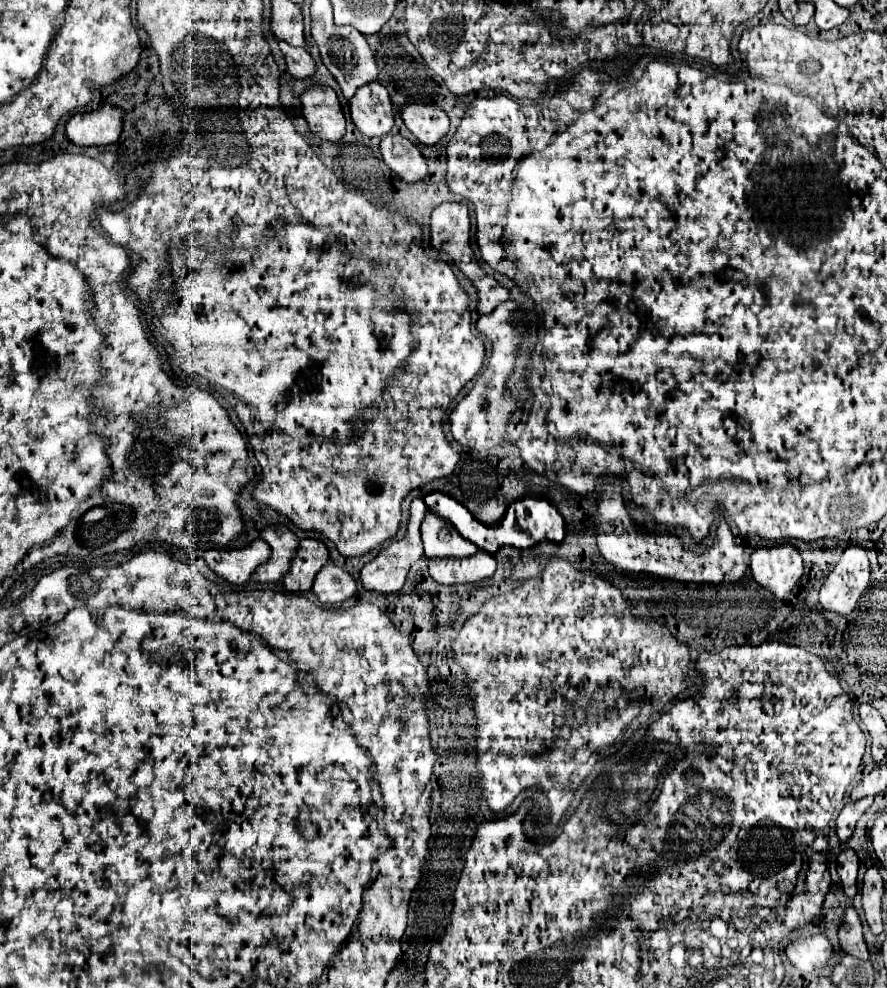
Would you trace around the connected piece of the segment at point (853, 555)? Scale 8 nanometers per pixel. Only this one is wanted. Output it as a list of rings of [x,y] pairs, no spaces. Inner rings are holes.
[[[848,546],[820,588],[820,606],[848,614],[870,584],[870,560],[862,546]]]

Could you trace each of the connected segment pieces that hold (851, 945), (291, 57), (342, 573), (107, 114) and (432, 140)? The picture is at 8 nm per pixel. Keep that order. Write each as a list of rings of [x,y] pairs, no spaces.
[[[848,906],[844,912],[842,926],[838,930],[838,938],[840,938],[840,948],[846,954],[856,956],[860,960],[868,960],[868,948],[866,948],[866,942],[862,936],[862,922],[852,906]]]
[[[280,42],[280,50],[282,50],[284,58],[286,58],[286,66],[288,66],[288,72],[292,74],[292,78],[306,80],[316,72],[314,60],[304,48],[286,46],[286,42]]]
[[[330,562],[316,576],[312,590],[320,602],[338,604],[356,594],[356,580],[352,578],[352,574]]]
[[[102,106],[94,112],[76,114],[66,124],[66,138],[76,146],[108,146],[114,144],[122,130],[122,112]]]
[[[408,102],[402,106],[402,120],[422,146],[434,146],[450,128],[450,118],[436,104]]]

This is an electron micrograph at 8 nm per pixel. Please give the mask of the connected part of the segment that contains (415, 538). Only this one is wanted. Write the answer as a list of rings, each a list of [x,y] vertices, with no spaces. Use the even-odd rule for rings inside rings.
[[[416,498],[416,500],[412,502],[412,506],[410,506],[408,538],[404,538],[404,540],[400,540],[400,542],[394,542],[394,544],[390,544],[388,548],[380,550],[378,556],[362,568],[360,580],[362,580],[362,586],[364,586],[366,590],[376,590],[376,592],[384,592],[384,594],[400,592],[400,588],[404,586],[404,580],[406,580],[406,574],[408,574],[410,566],[424,556],[424,546],[422,546],[422,538],[420,538],[420,524],[422,524],[426,512],[428,512],[428,508],[424,506],[424,500],[422,500],[422,498]]]

